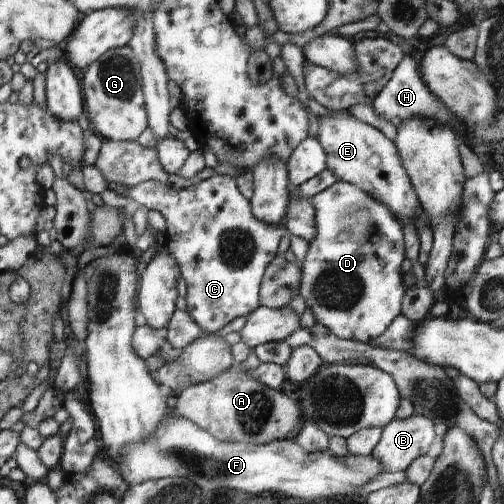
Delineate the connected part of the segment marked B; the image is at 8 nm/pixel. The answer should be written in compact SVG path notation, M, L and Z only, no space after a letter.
M413 415L384 426L381 438L370 456L379 458L384 472L407 470L416 458L430 452L441 428L431 417Z

